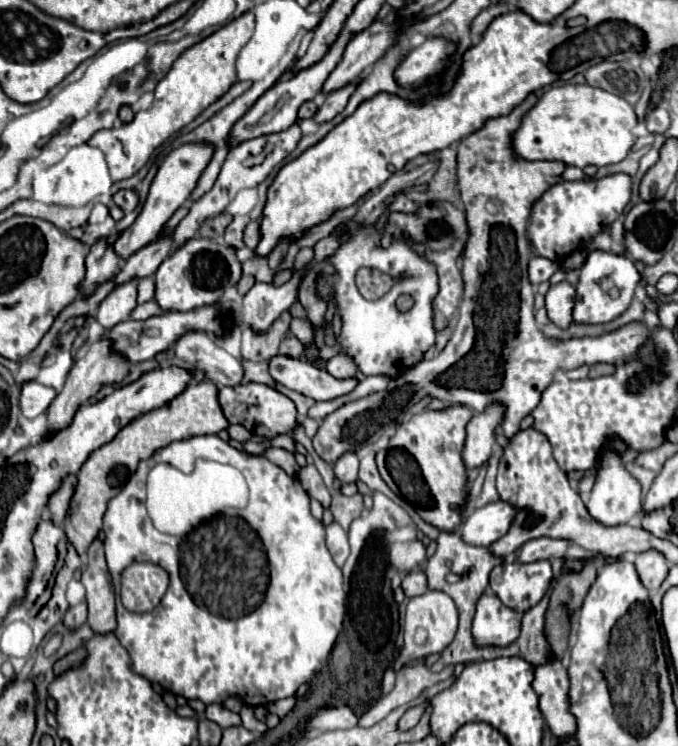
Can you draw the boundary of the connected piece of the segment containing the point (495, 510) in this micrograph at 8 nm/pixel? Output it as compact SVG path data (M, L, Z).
M506 501L472 509L462 523L462 539L470 545L492 545L508 533L516 515L518 509Z

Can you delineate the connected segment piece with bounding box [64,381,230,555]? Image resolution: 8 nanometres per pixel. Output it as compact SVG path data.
M210 381L196 383L196 385L190 383L178 397L130 421L124 429L120 429L120 433L110 443L96 449L78 473L78 487L72 497L70 511L64 523L64 531L70 543L76 547L78 555L84 555L90 543L96 539L98 531L102 529L102 515L106 511L106 503L122 491L122 487L136 471L142 459L152 457L156 449L162 449L172 441L188 439L194 435L216 435L222 429L228 429L228 425L230 423L226 421L218 403L218 387Z

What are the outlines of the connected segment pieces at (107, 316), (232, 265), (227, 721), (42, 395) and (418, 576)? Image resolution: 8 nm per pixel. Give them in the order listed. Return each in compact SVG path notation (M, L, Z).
M132 279L132 281L124 283L124 285L118 285L118 287L102 301L96 319L98 319L98 323L100 323L106 331L110 331L114 325L118 325L118 323L122 323L122 321L132 319L130 313L132 313L132 309L138 305L138 303L136 303L136 283L138 283L138 279Z
M190 239L178 247L156 271L156 301L164 311L192 311L202 305L216 303L224 291L240 281L242 265L236 249L218 245L210 239Z
M218 703L206 707L206 717L208 717L210 721L218 723L222 729L234 727L234 725L240 725L240 723L242 723L238 713L232 713L232 711L228 711L226 707L222 707L222 705L218 705Z
M26 381L20 389L20 411L26 419L34 419L50 407L54 397L56 391L52 387L40 385L38 381Z
M410 571L404 581L402 581L402 589L406 593L406 597L416 597L428 591L428 581L424 571Z

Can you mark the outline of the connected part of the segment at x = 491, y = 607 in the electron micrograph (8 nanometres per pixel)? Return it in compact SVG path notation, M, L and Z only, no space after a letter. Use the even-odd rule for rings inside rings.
M484 593L476 605L472 635L478 645L504 647L516 641L520 633L520 617L492 593Z

